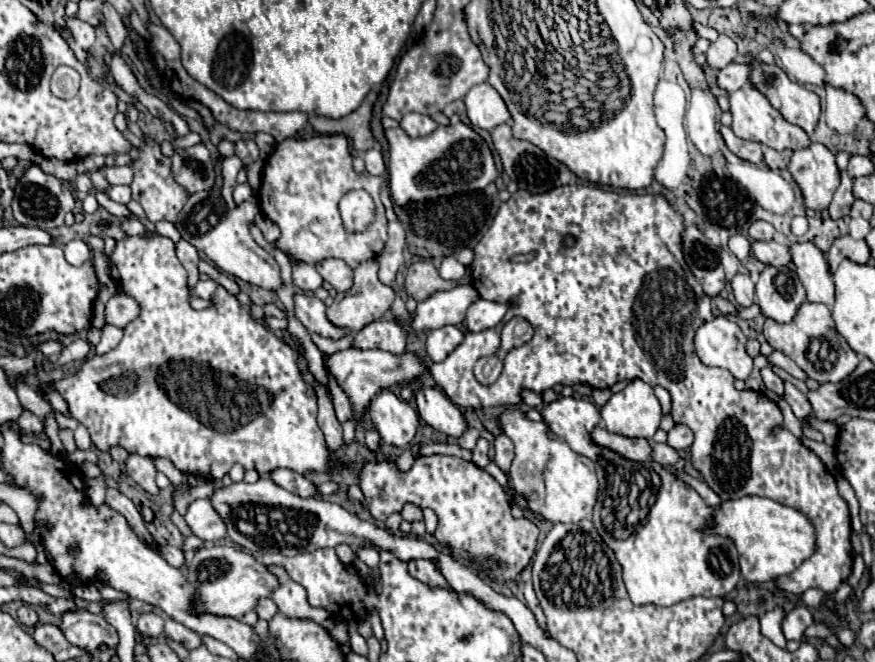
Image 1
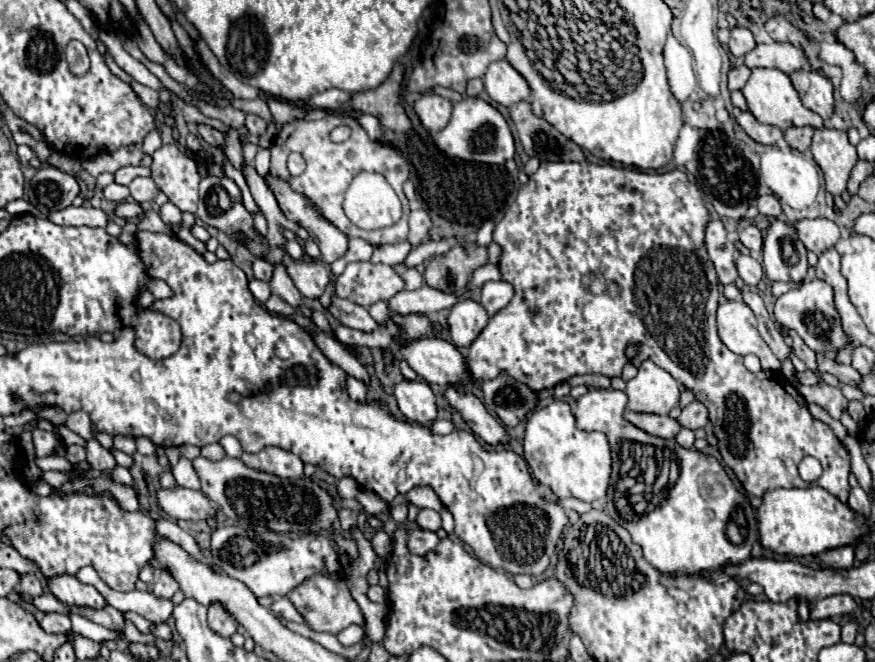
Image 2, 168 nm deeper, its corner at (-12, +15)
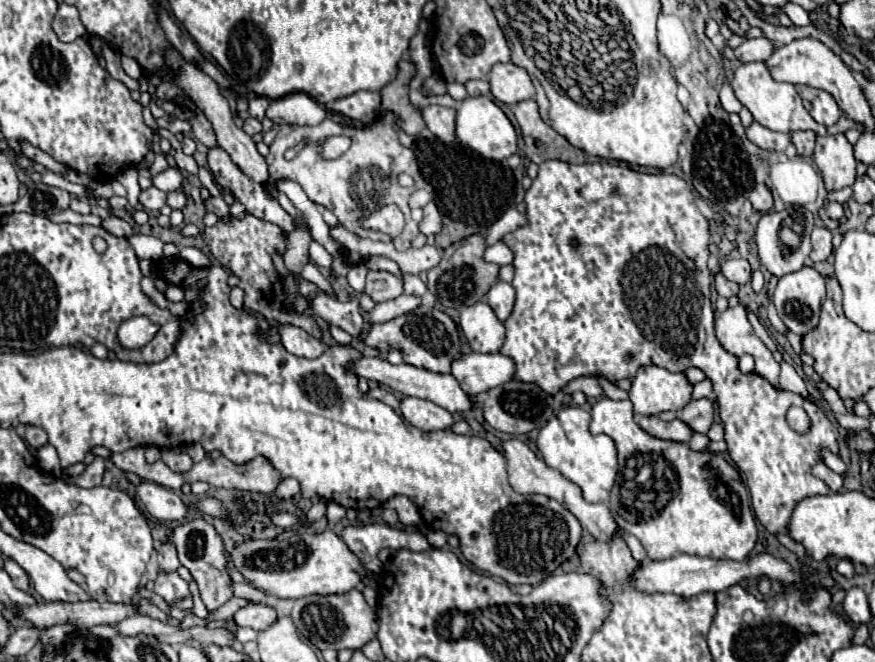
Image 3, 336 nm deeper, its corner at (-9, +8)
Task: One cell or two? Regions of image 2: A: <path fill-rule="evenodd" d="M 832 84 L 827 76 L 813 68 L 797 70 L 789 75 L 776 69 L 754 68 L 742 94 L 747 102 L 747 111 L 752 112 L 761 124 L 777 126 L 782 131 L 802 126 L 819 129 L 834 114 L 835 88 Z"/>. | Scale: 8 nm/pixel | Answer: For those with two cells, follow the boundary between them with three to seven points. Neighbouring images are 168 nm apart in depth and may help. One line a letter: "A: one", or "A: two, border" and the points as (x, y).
A: two, border (789, 75), (801, 103), (815, 111), (823, 121)

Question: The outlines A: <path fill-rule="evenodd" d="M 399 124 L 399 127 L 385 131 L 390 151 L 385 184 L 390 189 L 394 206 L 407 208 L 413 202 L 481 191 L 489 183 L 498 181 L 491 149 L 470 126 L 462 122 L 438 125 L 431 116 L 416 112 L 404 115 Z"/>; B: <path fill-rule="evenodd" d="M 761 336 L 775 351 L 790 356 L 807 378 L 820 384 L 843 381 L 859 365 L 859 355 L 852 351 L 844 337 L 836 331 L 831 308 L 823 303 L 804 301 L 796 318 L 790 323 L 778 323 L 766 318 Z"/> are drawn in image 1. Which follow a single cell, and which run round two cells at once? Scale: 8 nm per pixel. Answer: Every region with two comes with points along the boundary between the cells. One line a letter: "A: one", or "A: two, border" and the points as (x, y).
A: two, border (439, 125), (429, 134), (416, 137), (408, 135), (399, 127)
B: one

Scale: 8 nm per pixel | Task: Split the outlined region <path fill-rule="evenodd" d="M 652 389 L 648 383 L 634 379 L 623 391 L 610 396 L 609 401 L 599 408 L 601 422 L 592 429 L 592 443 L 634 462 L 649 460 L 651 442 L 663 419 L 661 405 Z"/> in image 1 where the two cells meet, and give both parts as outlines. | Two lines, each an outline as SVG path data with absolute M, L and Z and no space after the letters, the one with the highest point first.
M640 379L631 380L623 391L610 396L609 401L599 408L600 424L609 433L616 433L623 437L642 438L652 442L663 419L661 405L652 389L653 387Z
M600 423L592 429L591 440L595 445L624 456L624 459L646 462L651 458L651 442L642 438L623 437L616 433L609 433Z

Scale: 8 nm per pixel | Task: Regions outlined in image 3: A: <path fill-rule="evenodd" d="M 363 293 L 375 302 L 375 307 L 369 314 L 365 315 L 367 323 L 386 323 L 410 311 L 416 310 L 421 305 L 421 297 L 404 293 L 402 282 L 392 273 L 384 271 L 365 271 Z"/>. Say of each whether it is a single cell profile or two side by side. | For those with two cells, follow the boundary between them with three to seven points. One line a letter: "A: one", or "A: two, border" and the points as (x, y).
A: two, border (403, 293), (389, 300), (375, 303)

